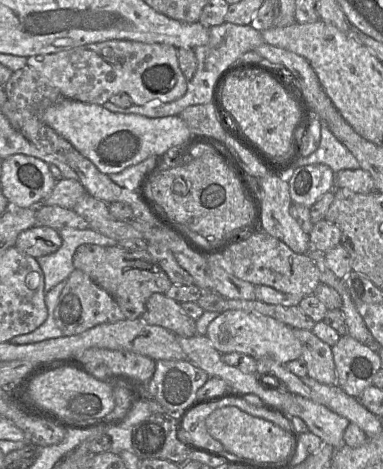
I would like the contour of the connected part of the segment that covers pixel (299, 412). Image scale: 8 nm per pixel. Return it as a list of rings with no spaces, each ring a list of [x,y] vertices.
[[[292,394],[289,406],[285,411],[292,417],[301,418],[308,426],[309,431],[322,440],[322,444],[329,444],[336,450],[346,445],[343,434],[349,421],[324,405]]]

